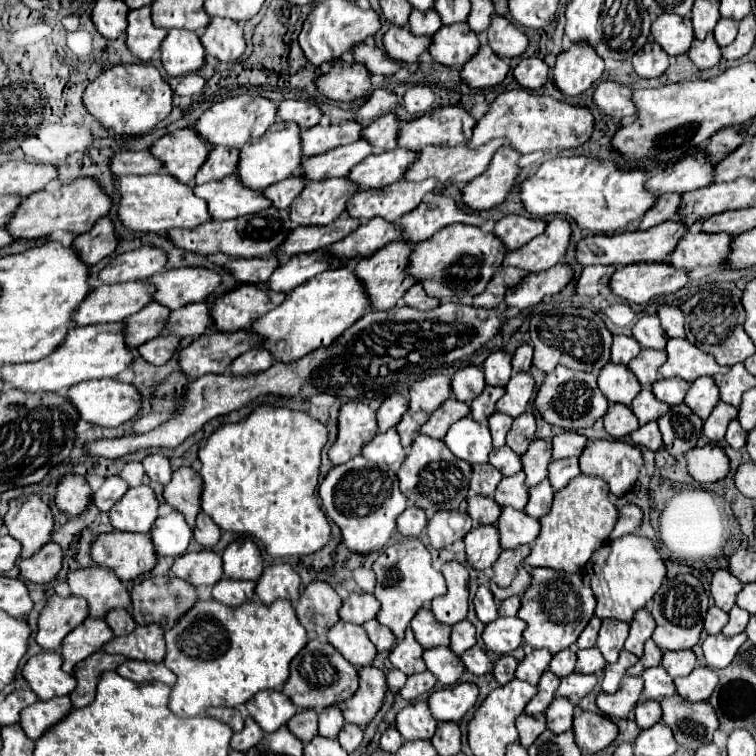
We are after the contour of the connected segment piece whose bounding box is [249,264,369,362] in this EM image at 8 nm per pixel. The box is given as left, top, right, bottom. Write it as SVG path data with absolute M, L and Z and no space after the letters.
M353 264L325 270L289 292L283 304L267 312L263 318L257 318L249 330L263 338L261 346L277 360L299 360L317 348L329 346L335 338L339 338L339 334L343 334L343 330L349 330L349 326L353 326L369 310L369 298L365 292L363 282L355 276Z

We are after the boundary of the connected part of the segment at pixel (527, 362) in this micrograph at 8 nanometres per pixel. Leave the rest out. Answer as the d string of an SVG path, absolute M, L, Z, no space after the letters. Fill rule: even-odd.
M529 344L519 346L513 354L513 372L527 372L531 368L531 358L533 358L533 346Z

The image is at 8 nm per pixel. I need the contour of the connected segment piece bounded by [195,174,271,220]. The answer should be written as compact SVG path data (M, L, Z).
M231 174L217 182L195 186L195 194L207 200L213 220L231 220L271 206L271 200L265 198L263 192L243 186L237 174Z

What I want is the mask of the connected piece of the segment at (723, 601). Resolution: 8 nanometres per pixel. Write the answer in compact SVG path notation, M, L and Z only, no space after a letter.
M719 568L715 574L713 574L713 580L711 580L711 596L715 600L715 604L719 608L723 608L725 612L729 612L735 604L735 596L737 592L743 588L743 584L725 568Z

